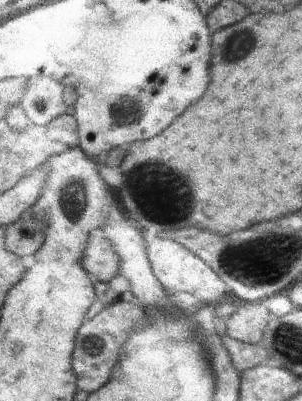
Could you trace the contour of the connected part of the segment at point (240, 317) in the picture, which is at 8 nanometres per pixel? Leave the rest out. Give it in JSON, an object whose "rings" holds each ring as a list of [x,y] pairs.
{"rings":[[[244,304],[226,320],[226,334],[240,342],[258,344],[266,328],[268,310],[264,304]]]}

